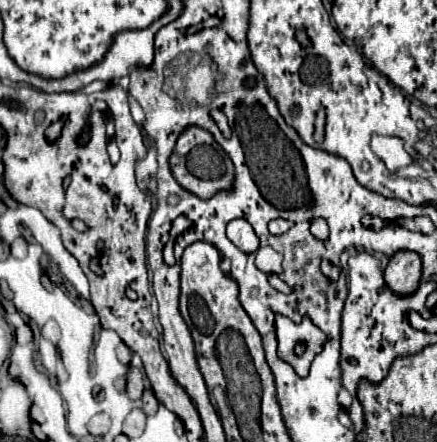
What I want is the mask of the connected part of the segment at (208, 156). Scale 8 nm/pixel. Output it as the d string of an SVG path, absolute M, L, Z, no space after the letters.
M188 127L180 133L176 147L170 155L170 169L174 179L190 193L200 199L214 197L220 189L230 189L234 181L234 167L224 149L214 141L214 137L202 127Z

